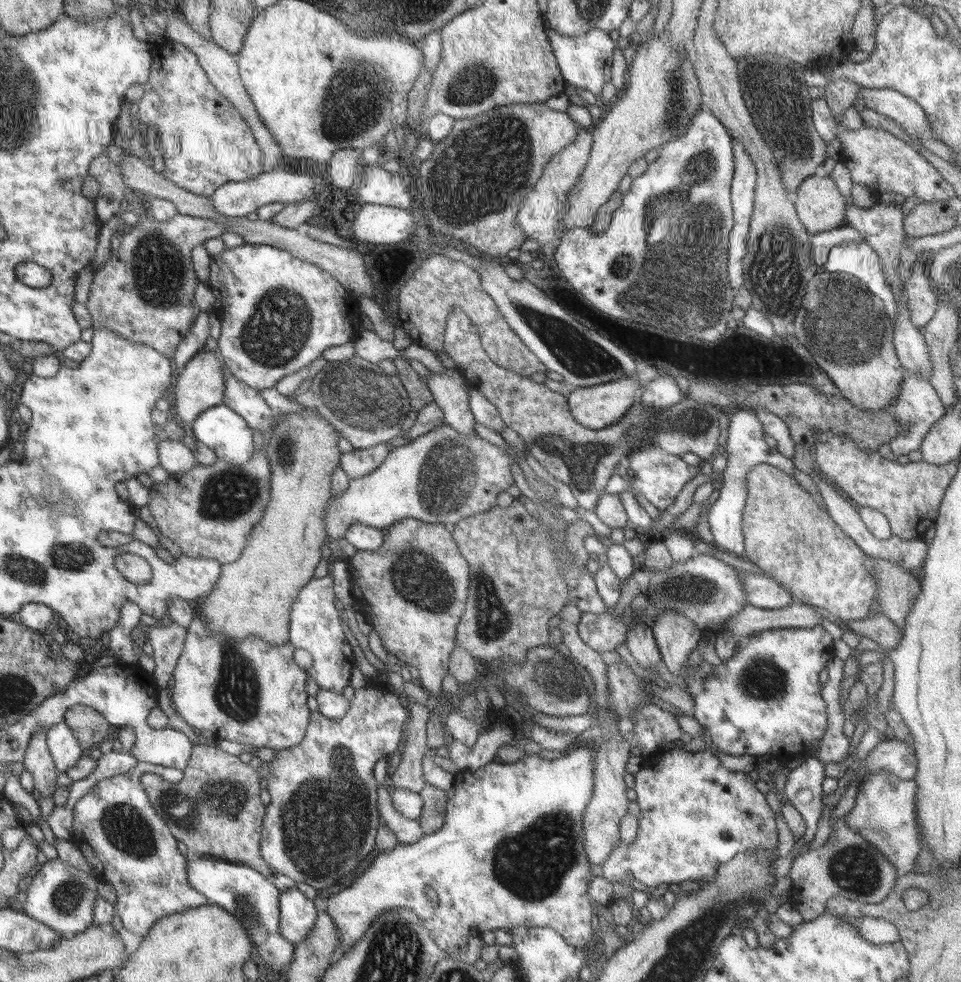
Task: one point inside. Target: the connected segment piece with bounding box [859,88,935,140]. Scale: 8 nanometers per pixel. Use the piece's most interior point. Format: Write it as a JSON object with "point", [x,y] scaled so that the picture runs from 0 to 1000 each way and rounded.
{"point":[946,117]}

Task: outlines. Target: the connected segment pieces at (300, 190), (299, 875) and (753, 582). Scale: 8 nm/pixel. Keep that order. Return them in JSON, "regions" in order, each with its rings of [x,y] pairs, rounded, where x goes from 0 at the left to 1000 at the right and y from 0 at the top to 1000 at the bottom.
{"regions":[[[[284,173],[284,175],[274,175],[272,179],[257,183],[257,185],[236,185],[230,191],[224,193],[222,200],[217,200],[222,212],[232,218],[232,220],[240,220],[240,222],[255,222],[259,216],[265,216],[267,212],[274,212],[278,208],[307,208],[313,204],[319,204],[328,198],[328,189],[332,187],[332,181],[326,181],[326,177],[317,175],[299,175],[299,173]]],[[[396,690],[396,695],[380,697],[371,701],[363,723],[355,733],[344,733],[334,725],[324,725],[324,735],[313,758],[292,764],[280,776],[280,788],[276,790],[280,819],[278,835],[274,835],[274,876],[286,892],[299,892],[307,900],[319,900],[326,906],[349,906],[353,892],[365,888],[388,866],[388,851],[394,847],[392,827],[392,802],[388,794],[388,780],[394,772],[407,772],[413,768],[417,754],[417,739],[424,733],[424,725],[417,719],[411,701]]],[[[769,582],[769,585],[771,585],[771,593],[773,593],[773,601],[775,601],[779,617],[811,621],[825,615],[823,607],[819,605],[819,599],[815,599],[804,589],[794,585],[792,587],[777,585],[777,582]]]]}

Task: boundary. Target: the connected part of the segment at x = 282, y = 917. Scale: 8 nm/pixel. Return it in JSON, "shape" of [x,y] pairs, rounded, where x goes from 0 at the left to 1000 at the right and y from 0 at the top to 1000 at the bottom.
{"shape":[[[309,904],[290,910],[290,951],[305,963],[319,955],[326,947],[330,927],[326,916],[319,916]]]}

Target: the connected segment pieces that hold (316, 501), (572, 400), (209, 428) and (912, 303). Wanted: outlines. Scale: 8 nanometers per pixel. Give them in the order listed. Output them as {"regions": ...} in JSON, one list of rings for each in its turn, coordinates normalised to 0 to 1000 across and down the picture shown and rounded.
{"regions":[[[[317,415],[311,422],[292,422],[284,436],[280,454],[276,454],[278,473],[282,473],[282,505],[274,519],[274,527],[265,534],[257,556],[247,572],[230,576],[230,589],[217,607],[207,609],[207,625],[215,631],[217,644],[230,644],[236,652],[253,652],[267,648],[282,658],[292,658],[303,652],[301,623],[313,599],[326,591],[326,578],[334,570],[332,556],[340,550],[338,519],[344,507],[344,481],[353,477],[351,440],[342,434],[332,420]]],[[[648,383],[648,385],[636,387],[632,391],[621,391],[621,393],[613,393],[613,395],[596,395],[596,399],[590,401],[590,413],[592,413],[592,420],[596,422],[594,426],[605,436],[627,438],[627,436],[634,436],[636,432],[644,430],[652,422],[652,418],[665,405],[663,397],[665,397],[663,385],[661,383],[657,383],[657,385]]],[[[232,411],[215,415],[215,420],[203,426],[203,432],[199,432],[195,440],[240,475],[257,473],[263,466],[263,440],[245,418]]],[[[952,265],[948,281],[942,285],[942,291],[940,291],[940,297],[944,303],[946,326],[954,334],[960,334],[965,328],[969,328],[969,324],[975,318],[975,299],[963,275],[965,275],[963,267]]]]}

